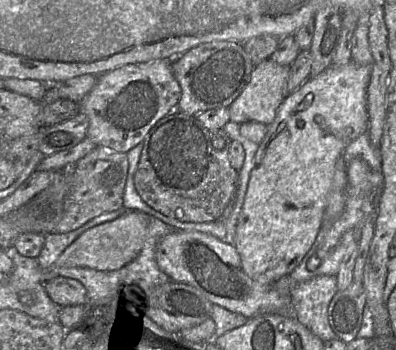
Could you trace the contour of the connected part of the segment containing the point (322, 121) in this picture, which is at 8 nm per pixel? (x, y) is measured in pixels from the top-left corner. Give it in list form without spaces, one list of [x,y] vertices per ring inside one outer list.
[[[349,62],[330,65],[288,94],[266,136],[259,144],[235,235],[235,247],[245,273],[262,284],[274,284],[289,275],[314,244],[324,223],[327,198],[338,160],[360,135],[368,134],[367,88],[372,66]]]

